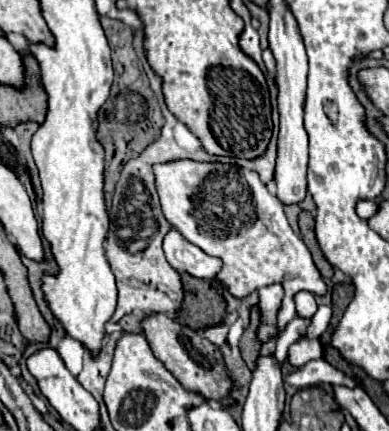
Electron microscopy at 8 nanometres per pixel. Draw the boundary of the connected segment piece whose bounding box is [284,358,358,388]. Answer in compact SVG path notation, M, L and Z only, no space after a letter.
M324 358L310 360L306 366L294 370L292 374L286 374L284 382L290 386L296 386L296 388L308 388L308 386L314 386L320 382L324 382L324 384L346 384L346 386L358 384L358 380L344 376L340 370L330 366Z

